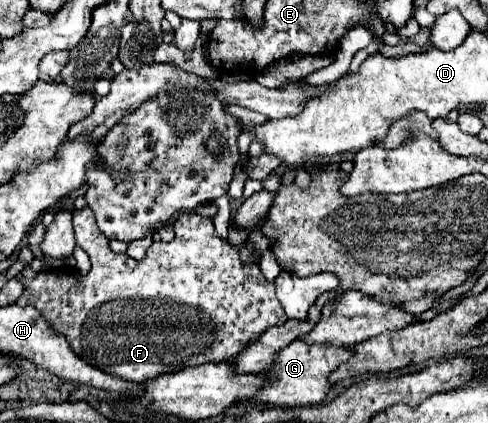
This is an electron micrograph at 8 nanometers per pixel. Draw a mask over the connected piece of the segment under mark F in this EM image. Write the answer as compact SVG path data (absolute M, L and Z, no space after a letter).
M184 213L176 219L174 231L176 237L170 243L154 241L148 247L144 261L112 253L110 273L106 267L94 267L86 277L76 271L50 269L46 273L38 273L34 279L24 279L24 293L16 303L38 309L50 327L64 335L72 351L88 365L132 383L142 383L150 377L196 367L208 361L226 361L248 341L258 339L266 327L280 325L288 319L274 293L274 283L266 281L258 263L244 265L240 261L240 247L232 247L228 241L220 239L210 217Z

